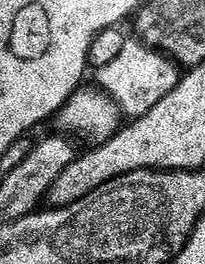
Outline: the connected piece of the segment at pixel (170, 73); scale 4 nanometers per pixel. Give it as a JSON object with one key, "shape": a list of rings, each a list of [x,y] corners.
{"shape":[[[134,38],[127,39],[120,55],[111,64],[96,72],[99,89],[111,96],[121,113],[130,120],[150,112],[154,104],[174,90],[181,77],[179,67],[170,58]]]}

